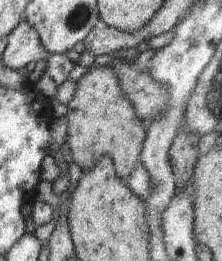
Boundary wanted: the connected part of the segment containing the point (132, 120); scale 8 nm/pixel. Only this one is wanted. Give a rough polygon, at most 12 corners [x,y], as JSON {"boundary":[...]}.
{"boundary":[[90,66],[67,104],[66,142],[82,171],[108,155],[139,163],[147,124],[115,70]]}

